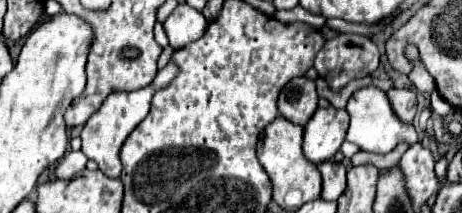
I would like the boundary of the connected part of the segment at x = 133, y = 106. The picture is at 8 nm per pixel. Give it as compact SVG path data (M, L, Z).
M170 60L158 72L158 76L152 80L152 84L148 84L142 90L134 90L134 92L114 92L114 94L110 94L102 102L100 110L94 112L88 118L88 122L86 122L86 126L84 126L82 134L80 134L80 138L82 138L82 152L90 160L94 160L108 178L120 178L120 170L122 170L122 164L120 164L120 158L118 158L120 146L124 144L124 140L128 138L128 134L136 128L136 124L140 124L144 120L144 116L148 114L150 100L152 100L154 92L160 90L160 88L164 88L164 86L168 86L178 76L178 72L180 72L180 68Z

